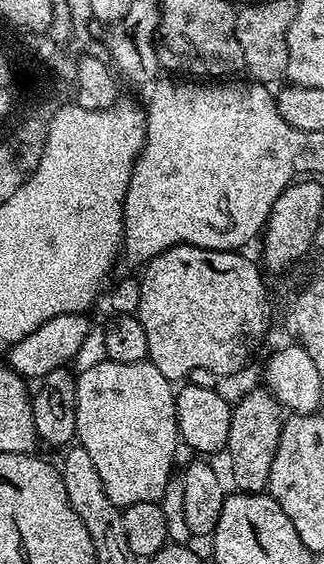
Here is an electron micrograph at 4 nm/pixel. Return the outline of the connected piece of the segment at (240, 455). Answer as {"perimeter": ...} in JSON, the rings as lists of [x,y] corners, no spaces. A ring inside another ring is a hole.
{"perimeter":[[[270,390],[250,391],[239,403],[233,404],[230,413],[230,428],[225,450],[230,451],[230,475],[234,478],[238,491],[252,491],[262,493],[270,486],[272,461],[276,457],[276,449],[280,445],[280,433],[284,422],[284,408]]]}

